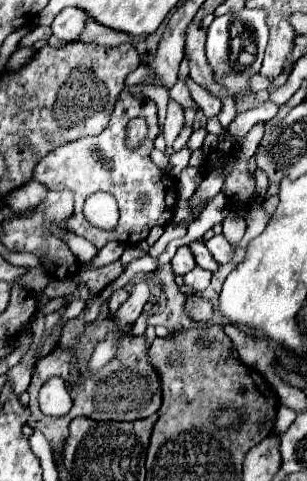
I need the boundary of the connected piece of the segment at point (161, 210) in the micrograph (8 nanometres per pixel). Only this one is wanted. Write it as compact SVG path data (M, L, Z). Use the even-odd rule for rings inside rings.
M127 90L121 92L115 110L111 114L109 126L99 134L99 136L85 136L79 138L75 142L69 142L65 146L55 148L51 154L47 154L33 172L33 178L41 184L45 184L49 190L73 190L75 192L75 214L69 218L69 230L87 238L93 246L103 248L109 240L119 240L123 244L137 244L141 240L147 238L149 230L153 226L167 226L167 222L171 222L173 212L175 212L175 204L177 204L177 180L175 176L171 176L169 172L165 174L151 158L149 152L153 150L153 142L159 134L159 124L157 124L157 106L153 100L141 98L141 96L129 96ZM137 116L147 118L149 122L149 136L145 138L143 146L139 150L129 150L125 148L125 130L127 130L127 122ZM93 192L109 192L117 198L119 202L119 224L115 230L105 232L101 228L91 226L81 208L83 202L89 194ZM141 196L149 198L147 208L137 206L137 200Z

